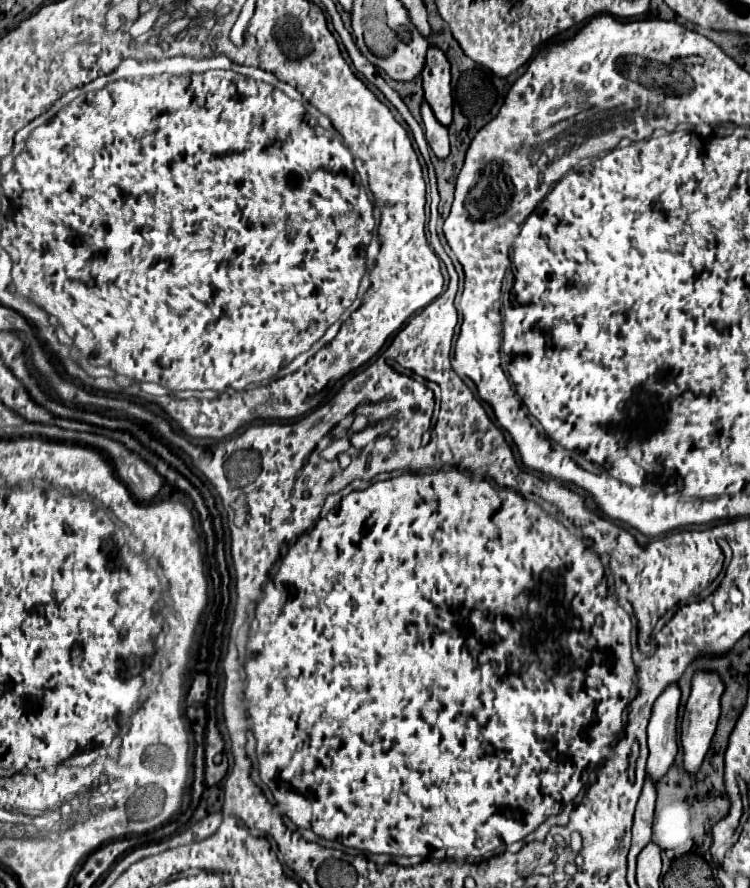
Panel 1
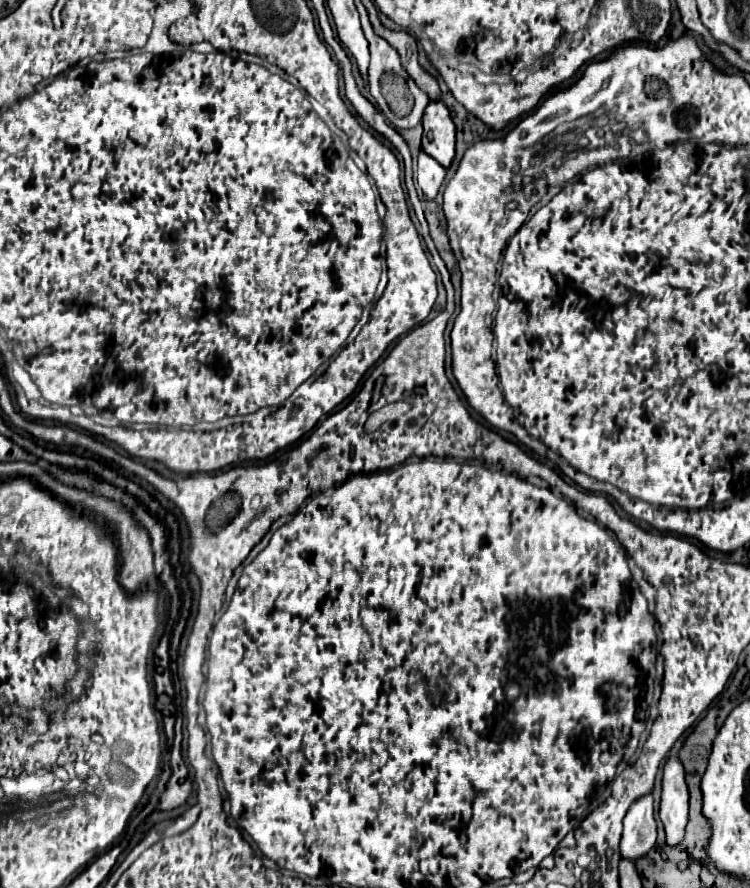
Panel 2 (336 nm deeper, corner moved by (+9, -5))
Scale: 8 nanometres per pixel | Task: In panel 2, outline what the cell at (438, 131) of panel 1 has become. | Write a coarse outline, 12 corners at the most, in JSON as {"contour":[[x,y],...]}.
{"contour":[[419,152],[417,184],[433,200],[443,184],[445,168]]}

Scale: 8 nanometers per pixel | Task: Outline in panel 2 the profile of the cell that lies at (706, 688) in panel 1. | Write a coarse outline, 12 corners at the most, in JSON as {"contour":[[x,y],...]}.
{"contour":[[679,756],[663,768],[659,818],[667,844],[685,834],[689,790]]}

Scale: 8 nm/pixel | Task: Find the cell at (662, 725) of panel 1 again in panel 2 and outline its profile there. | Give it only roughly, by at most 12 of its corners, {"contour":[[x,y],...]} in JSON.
{"contour":[[653,796],[637,798],[623,820],[621,856],[655,846]]}

